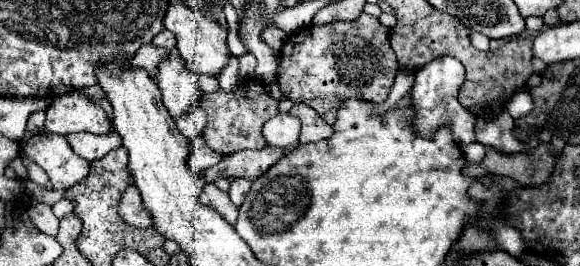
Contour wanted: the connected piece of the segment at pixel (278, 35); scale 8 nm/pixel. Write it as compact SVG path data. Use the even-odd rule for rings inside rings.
M266 26L266 30L262 30L262 40L276 52L280 52L284 38L286 38L286 32L278 30L278 26Z

